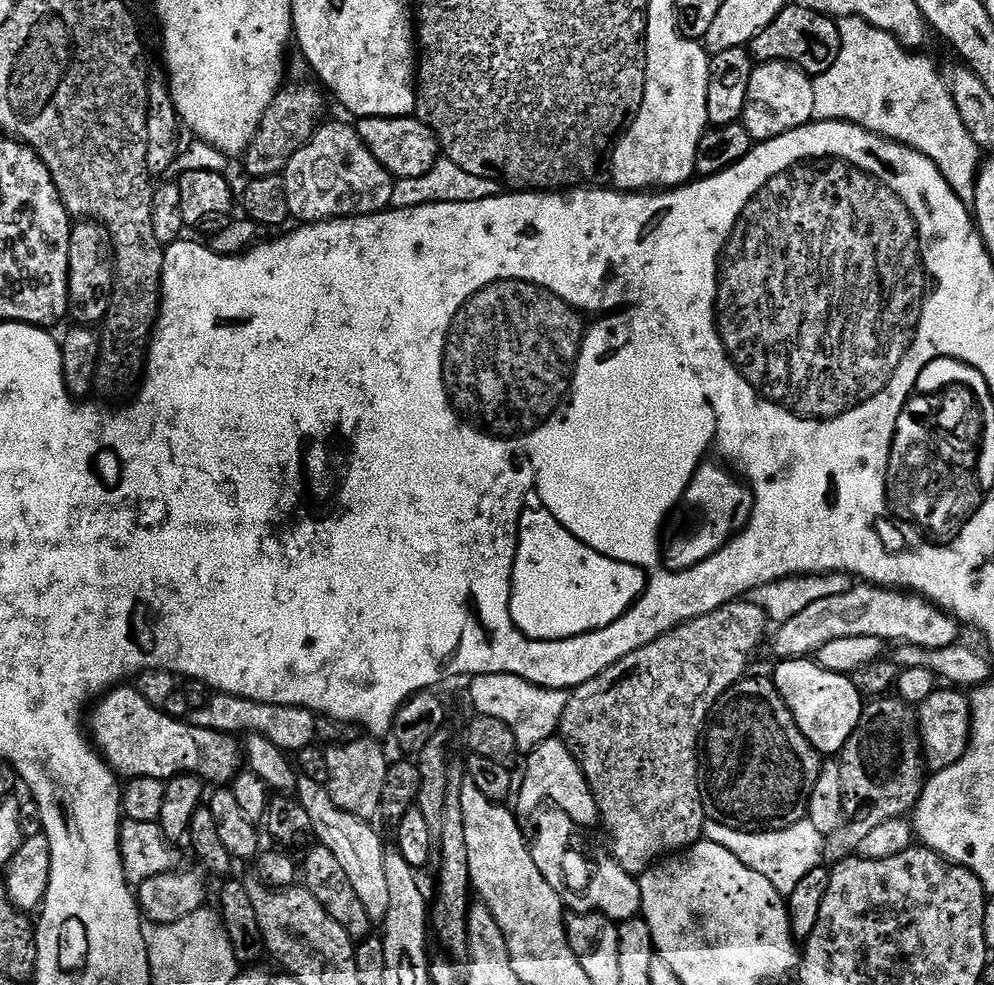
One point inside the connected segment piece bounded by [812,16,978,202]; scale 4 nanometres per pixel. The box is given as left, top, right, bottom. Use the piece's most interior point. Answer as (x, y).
(876, 83)

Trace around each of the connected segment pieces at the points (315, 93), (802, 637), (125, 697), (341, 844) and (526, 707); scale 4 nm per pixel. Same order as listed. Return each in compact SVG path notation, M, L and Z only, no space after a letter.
M315 83L312 84L292 84L289 88L287 85L276 93L274 102L270 102L266 114L262 114L262 122L253 133L248 149L242 154L244 168L249 172L249 177L259 178L283 173L284 167L288 165L288 159L312 137L312 133L325 119L325 93Z
M860 582L849 586L846 594L834 594L834 598L822 598L822 602L806 606L802 614L790 618L790 622L779 625L775 631L772 652L776 658L798 660L815 657L826 642L838 642L838 638L878 638L885 642L900 640L896 642L914 648L945 648L961 639L962 628L947 612L922 596L907 590Z
M113 687L95 701L91 712L91 743L117 777L145 776L167 782L173 776L191 774L209 785L224 786L241 771L242 748L231 735L195 728L190 722L168 716L157 705L146 702L135 687Z
M301 775L297 779L294 796L310 817L313 837L338 858L338 864L350 878L351 886L358 894L369 921L378 924L386 920L389 906L389 886L386 883L384 860L386 845L380 841L379 834L367 824L364 816L355 816L334 806L327 787L323 783L315 784L308 776Z
M486 674L471 677L468 696L472 699L475 711L482 716L489 716L506 725L512 732L517 749L524 754L531 753L536 745L549 739L559 727L562 714L568 705L569 693L559 688L539 688L520 676L506 674Z

